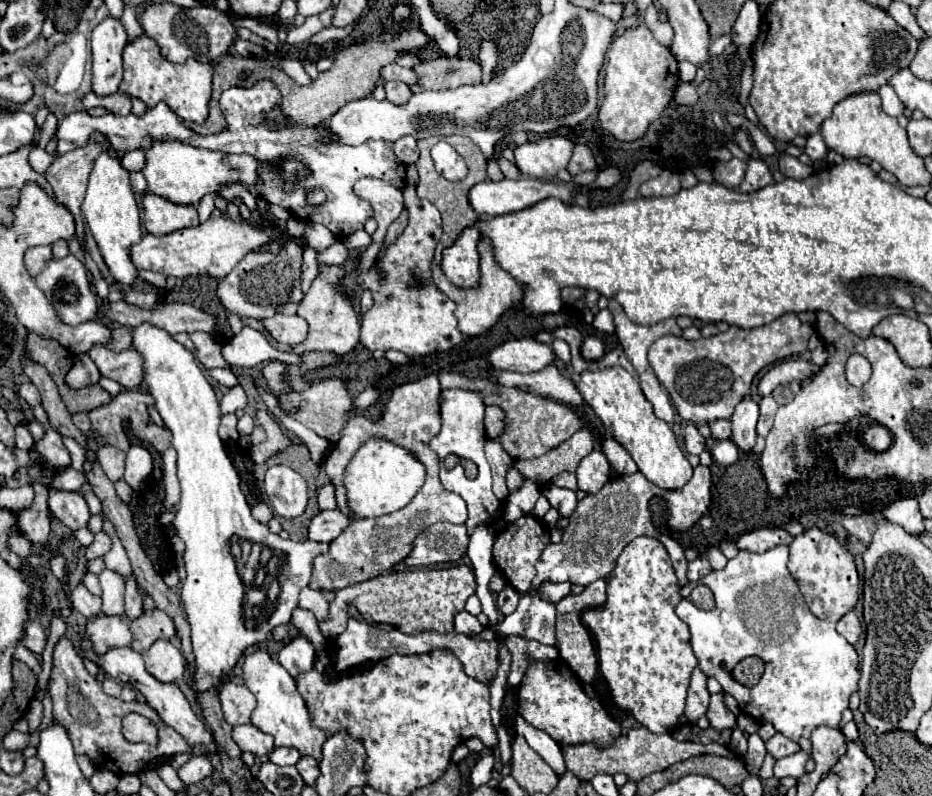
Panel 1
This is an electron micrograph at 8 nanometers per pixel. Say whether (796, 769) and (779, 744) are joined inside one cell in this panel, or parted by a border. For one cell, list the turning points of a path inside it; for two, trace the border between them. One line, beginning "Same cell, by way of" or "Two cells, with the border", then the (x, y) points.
Two cells, with the border (776, 761), (778, 761), (780, 758), (791, 756), (792, 754), (795, 754), (801, 749)

